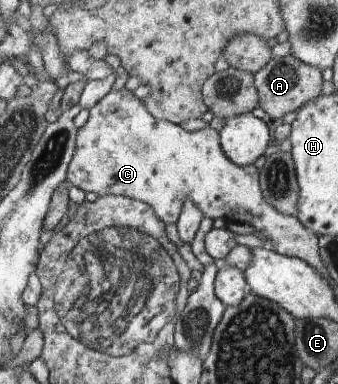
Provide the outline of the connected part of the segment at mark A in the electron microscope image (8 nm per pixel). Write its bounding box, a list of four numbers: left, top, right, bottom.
[252,53,321,123]

